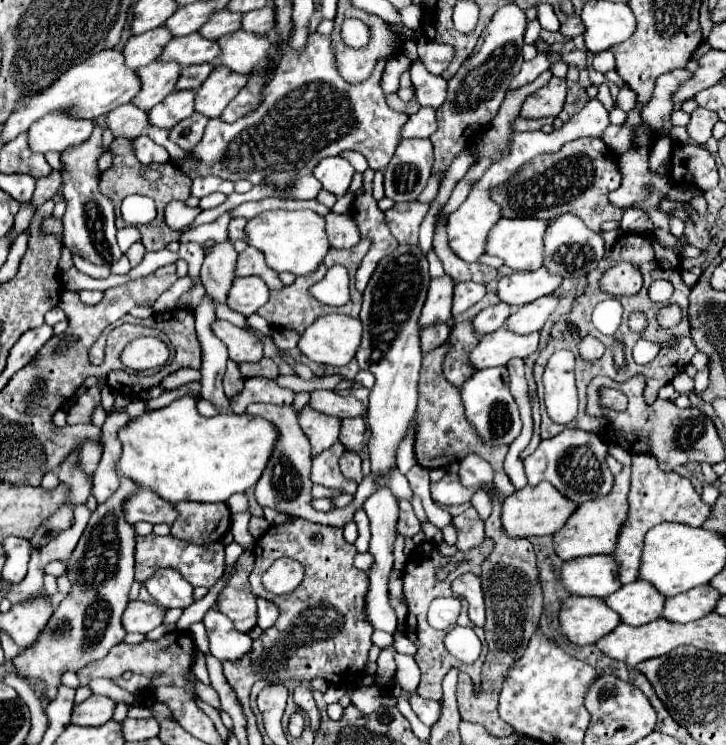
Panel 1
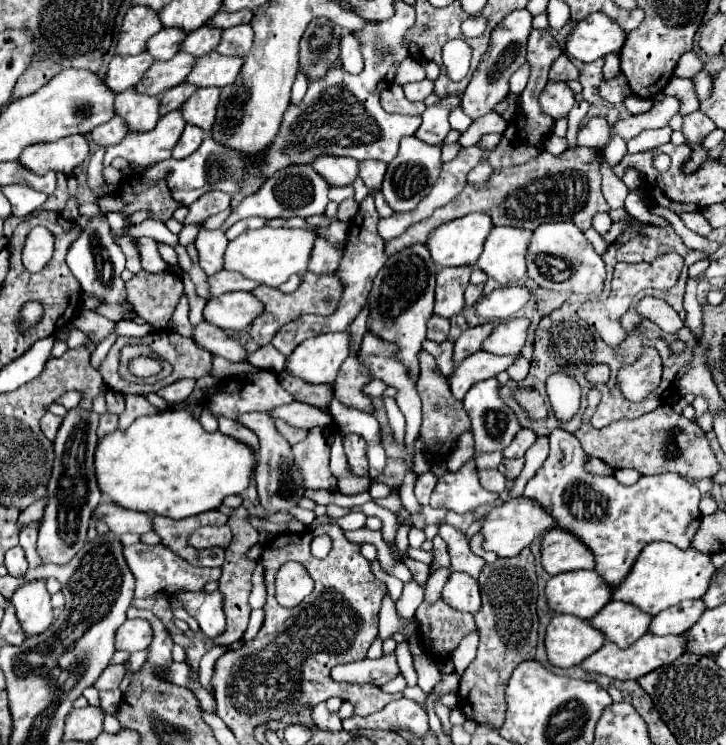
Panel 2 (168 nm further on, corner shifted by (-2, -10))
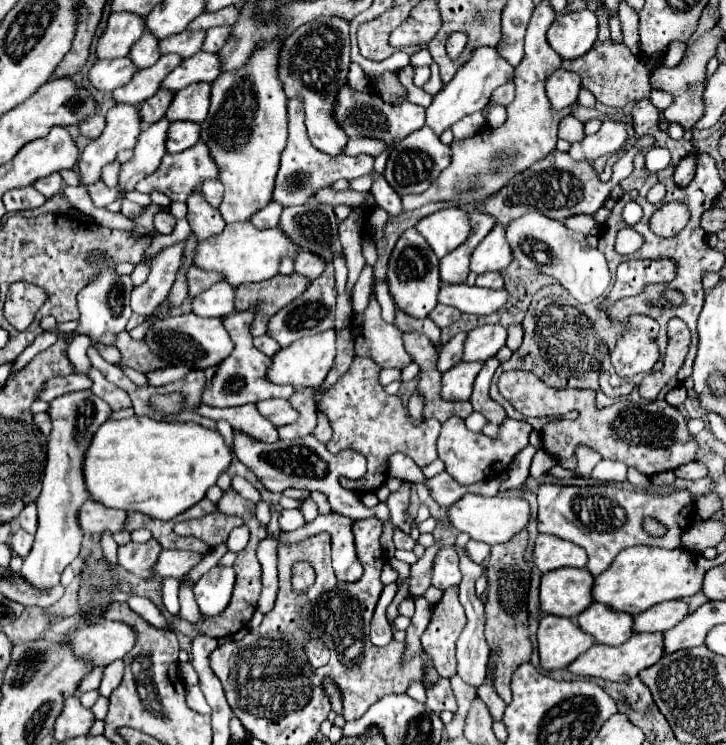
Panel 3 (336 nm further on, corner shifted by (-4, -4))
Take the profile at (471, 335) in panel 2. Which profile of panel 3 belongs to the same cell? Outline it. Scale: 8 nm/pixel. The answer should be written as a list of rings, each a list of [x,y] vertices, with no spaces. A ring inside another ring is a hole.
[[[458,332],[448,344],[444,344],[440,348],[440,356],[438,356],[438,370],[446,372],[452,366],[456,366],[462,360],[462,352],[464,352],[464,342],[466,342],[468,332]]]

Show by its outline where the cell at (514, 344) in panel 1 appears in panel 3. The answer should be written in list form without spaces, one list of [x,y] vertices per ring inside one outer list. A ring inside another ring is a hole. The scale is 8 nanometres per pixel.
[[[458,362],[446,374],[442,374],[442,398],[444,400],[468,400],[472,394],[474,378],[478,376],[482,362]]]

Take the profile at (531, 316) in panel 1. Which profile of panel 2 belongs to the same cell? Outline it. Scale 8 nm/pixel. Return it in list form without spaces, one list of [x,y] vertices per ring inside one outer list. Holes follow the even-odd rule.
[[[510,318],[506,322],[500,322],[490,336],[482,342],[480,350],[486,350],[490,354],[520,354],[524,340],[526,340],[528,320],[524,318]]]

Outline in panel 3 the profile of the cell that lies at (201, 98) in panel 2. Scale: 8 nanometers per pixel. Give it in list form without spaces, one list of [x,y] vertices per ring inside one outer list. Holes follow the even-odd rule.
[[[198,82],[178,90],[166,112],[166,118],[170,118],[170,122],[190,120],[202,124],[210,108],[210,88],[212,86],[208,82]]]

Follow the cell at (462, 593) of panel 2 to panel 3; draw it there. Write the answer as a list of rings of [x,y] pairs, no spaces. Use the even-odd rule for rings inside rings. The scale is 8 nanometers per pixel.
[[[446,546],[438,552],[434,560],[434,574],[432,574],[432,586],[446,590],[454,588],[462,582],[462,574],[458,568],[458,554],[454,546]]]

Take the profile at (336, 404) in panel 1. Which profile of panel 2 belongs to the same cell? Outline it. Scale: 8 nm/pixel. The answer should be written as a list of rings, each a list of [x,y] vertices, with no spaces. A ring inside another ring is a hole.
[[[292,402],[288,406],[270,410],[270,416],[288,422],[294,428],[306,428],[306,430],[312,430],[316,426],[324,428],[324,426],[332,424],[332,416],[328,412],[314,408],[310,404],[302,404],[302,402]]]

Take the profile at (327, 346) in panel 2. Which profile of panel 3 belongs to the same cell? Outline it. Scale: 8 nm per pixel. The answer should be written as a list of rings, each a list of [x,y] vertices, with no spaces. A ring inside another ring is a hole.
[[[326,330],[320,334],[314,334],[310,338],[296,340],[288,348],[282,348],[274,358],[272,358],[272,370],[270,370],[270,380],[276,384],[292,384],[294,388],[314,388],[324,382],[328,376],[330,368],[334,366],[336,358],[336,332]]]

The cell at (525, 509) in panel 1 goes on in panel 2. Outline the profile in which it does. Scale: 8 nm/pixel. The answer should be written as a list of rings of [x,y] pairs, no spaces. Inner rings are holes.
[[[516,498],[516,500],[510,500],[510,502],[504,502],[500,506],[494,506],[490,508],[484,516],[482,516],[482,528],[480,528],[480,534],[484,536],[484,550],[492,550],[496,552],[498,556],[516,556],[520,554],[522,548],[530,546],[530,542],[552,530],[554,528],[554,518],[550,514],[546,514],[538,502],[534,500],[528,500],[528,498]]]

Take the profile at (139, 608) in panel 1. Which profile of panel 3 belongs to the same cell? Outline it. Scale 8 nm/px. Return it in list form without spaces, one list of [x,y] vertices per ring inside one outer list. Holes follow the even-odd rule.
[[[102,620],[94,626],[84,626],[70,634],[66,640],[74,644],[76,656],[90,660],[94,666],[108,666],[126,656],[136,642],[138,634],[124,622]]]

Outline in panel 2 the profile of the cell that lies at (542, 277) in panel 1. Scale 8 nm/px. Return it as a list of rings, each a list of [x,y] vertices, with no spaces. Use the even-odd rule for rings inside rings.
[[[502,286],[492,294],[476,302],[476,316],[486,320],[506,320],[514,316],[532,298],[532,290],[526,286]]]

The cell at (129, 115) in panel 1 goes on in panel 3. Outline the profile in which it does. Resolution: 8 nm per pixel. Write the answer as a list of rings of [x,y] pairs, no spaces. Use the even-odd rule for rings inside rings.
[[[96,114],[96,116],[92,116],[90,120],[86,120],[86,124],[80,126],[80,132],[82,132],[86,138],[94,140],[94,138],[98,138],[98,136],[102,134],[104,128],[106,128],[106,120],[104,120],[100,114]]]

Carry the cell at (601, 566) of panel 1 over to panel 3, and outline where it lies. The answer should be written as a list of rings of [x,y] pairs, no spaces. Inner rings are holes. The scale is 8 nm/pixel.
[[[558,568],[542,574],[540,608],[546,614],[576,618],[592,604],[594,576],[586,568]]]

